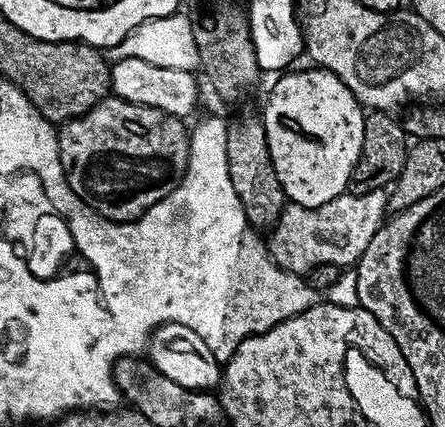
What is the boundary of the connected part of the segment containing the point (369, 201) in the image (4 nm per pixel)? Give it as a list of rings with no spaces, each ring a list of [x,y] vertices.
[[[382,188],[361,196],[345,194],[317,208],[289,203],[270,229],[272,237],[266,240],[269,256],[279,268],[297,274],[308,274],[311,268],[324,268],[327,264],[355,265],[386,219],[388,194]]]

